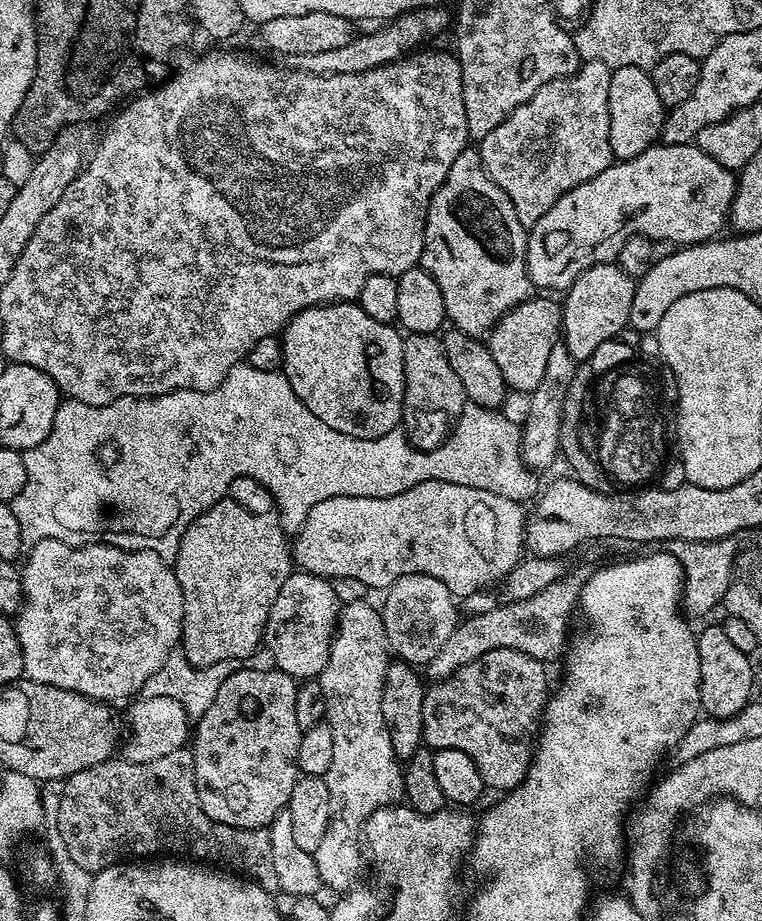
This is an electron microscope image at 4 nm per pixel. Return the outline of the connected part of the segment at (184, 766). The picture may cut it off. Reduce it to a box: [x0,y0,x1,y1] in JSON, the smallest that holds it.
[55,747,280,894]

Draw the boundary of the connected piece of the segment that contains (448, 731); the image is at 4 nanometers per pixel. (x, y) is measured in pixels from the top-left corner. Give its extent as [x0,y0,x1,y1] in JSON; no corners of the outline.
[422,648,550,794]

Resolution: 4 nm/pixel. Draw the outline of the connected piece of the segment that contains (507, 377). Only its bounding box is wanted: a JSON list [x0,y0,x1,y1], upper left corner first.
[486,294,562,394]

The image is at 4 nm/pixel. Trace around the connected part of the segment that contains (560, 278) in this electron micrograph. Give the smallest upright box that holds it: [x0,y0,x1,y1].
[526,142,737,293]

